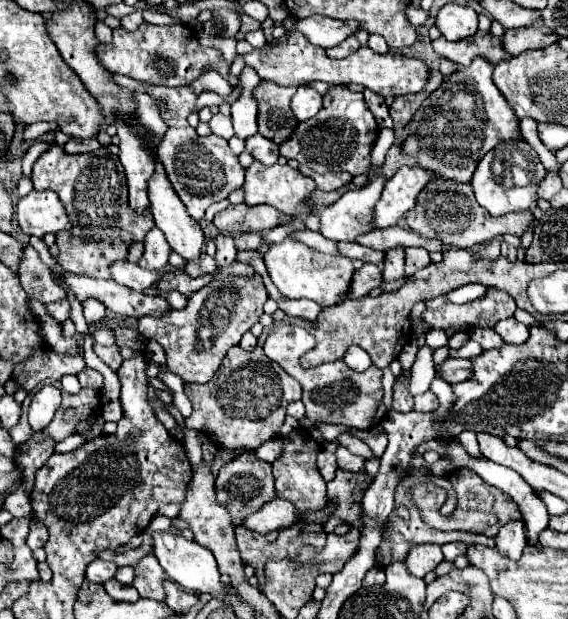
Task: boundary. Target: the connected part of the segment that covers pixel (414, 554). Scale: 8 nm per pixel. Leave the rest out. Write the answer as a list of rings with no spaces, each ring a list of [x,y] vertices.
[[[437,544],[413,546],[405,556],[407,570],[417,578],[423,578],[427,572],[435,570],[439,562],[443,562],[443,552],[441,552],[441,546]]]

